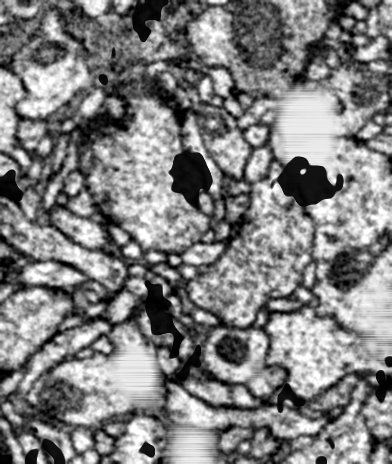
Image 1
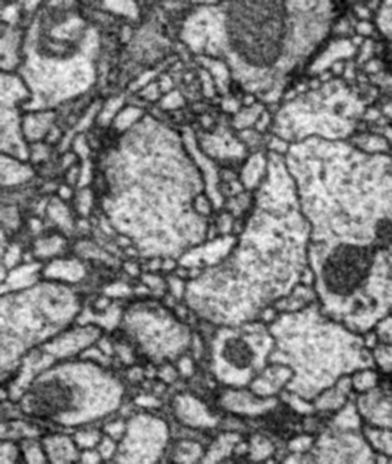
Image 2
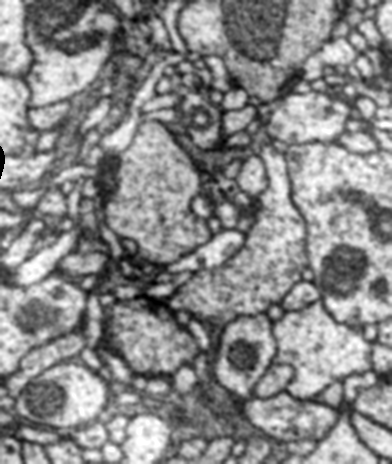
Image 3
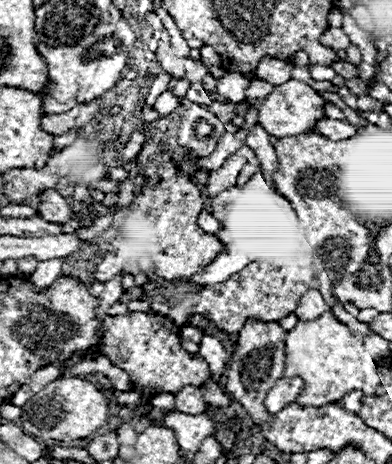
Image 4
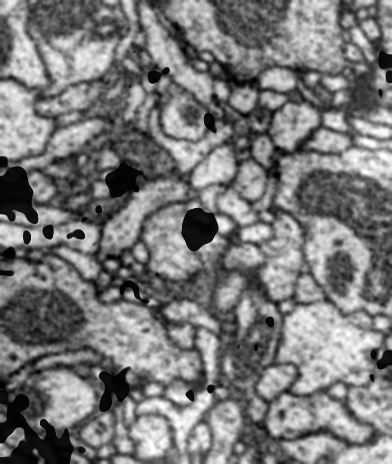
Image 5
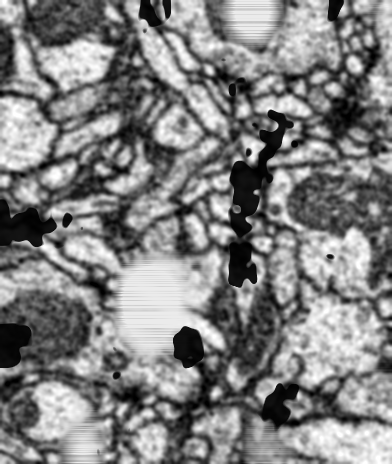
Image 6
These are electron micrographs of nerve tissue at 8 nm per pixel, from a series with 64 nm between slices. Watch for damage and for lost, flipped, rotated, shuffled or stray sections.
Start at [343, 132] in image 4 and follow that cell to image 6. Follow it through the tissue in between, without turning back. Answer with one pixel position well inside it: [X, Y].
[312, 151]

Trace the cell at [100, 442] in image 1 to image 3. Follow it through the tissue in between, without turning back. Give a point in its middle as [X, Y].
[112, 454]

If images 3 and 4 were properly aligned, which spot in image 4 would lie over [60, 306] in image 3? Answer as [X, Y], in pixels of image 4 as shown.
[68, 318]

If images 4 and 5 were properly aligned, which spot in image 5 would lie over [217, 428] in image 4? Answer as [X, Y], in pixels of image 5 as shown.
[209, 416]

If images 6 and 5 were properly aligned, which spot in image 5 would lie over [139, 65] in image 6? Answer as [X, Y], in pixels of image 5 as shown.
[142, 56]

